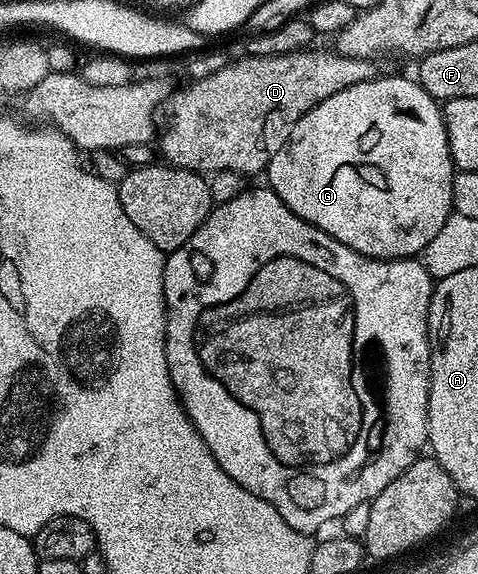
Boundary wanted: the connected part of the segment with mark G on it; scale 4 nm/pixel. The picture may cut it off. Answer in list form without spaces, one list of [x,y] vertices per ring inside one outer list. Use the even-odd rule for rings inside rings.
[[[379,75],[356,83],[352,87],[344,87],[344,91],[336,91],[336,95],[328,95],[324,103],[312,107],[312,111],[305,113],[295,123],[285,146],[274,153],[268,166],[268,174],[270,173],[268,185],[276,195],[280,195],[280,199],[296,216],[312,223],[320,231],[332,235],[332,239],[352,247],[354,251],[365,257],[379,257],[382,261],[392,261],[395,257],[417,258],[425,254],[428,243],[436,239],[440,227],[444,227],[446,220],[452,216],[454,207],[452,187],[455,172],[456,166],[454,156],[450,153],[443,106],[435,101],[434,97],[422,85],[419,85],[413,76],[385,77],[385,75]]]

